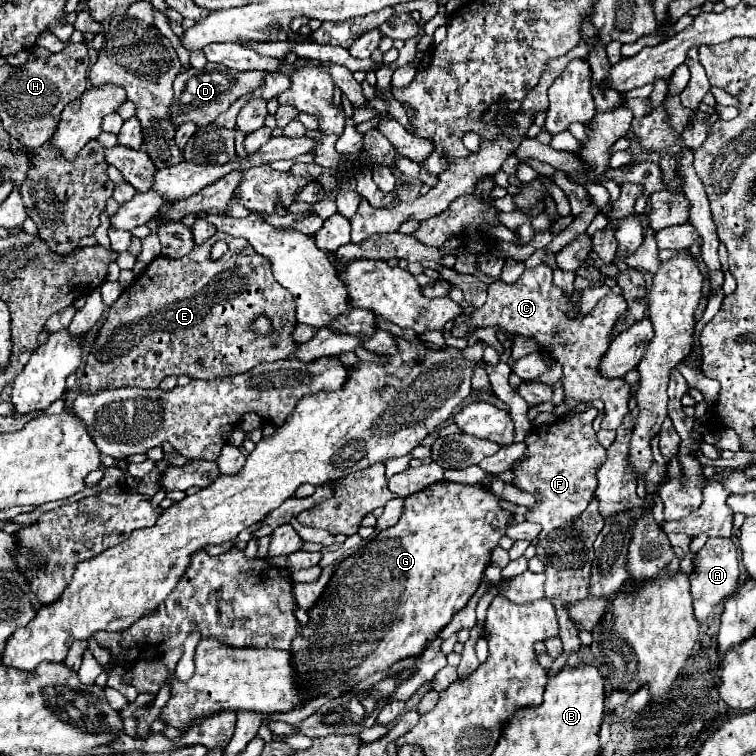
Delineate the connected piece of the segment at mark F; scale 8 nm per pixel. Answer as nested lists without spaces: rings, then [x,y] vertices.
[[[588,407],[576,415],[556,419],[548,425],[548,429],[532,429],[524,439],[524,455],[512,465],[516,475],[514,485],[536,497],[536,505],[528,509],[526,519],[542,525],[542,537],[562,523],[574,521],[594,497],[598,485],[596,471],[606,461],[606,449],[596,441],[596,431],[592,429],[596,415],[598,409]]]

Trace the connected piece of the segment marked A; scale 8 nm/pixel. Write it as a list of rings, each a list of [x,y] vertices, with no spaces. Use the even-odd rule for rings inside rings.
[[[710,537],[708,543],[696,553],[696,577],[692,579],[692,597],[694,597],[694,615],[698,621],[708,619],[716,605],[728,599],[738,589],[740,567],[736,563],[736,545],[726,537]]]

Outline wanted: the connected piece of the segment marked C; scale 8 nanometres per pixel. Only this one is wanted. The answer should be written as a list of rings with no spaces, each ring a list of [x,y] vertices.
[[[546,263],[526,269],[522,277],[508,285],[504,281],[496,281],[488,287],[488,299],[486,303],[476,309],[464,323],[452,327],[452,337],[468,337],[472,329],[478,327],[502,327],[510,335],[522,335],[530,337],[538,343],[542,353],[548,353],[554,361],[562,365],[562,387],[564,387],[564,403],[570,407],[576,407],[580,401],[592,401],[600,399],[604,401],[604,419],[602,429],[618,429],[622,425],[622,419],[630,413],[628,399],[632,393],[632,385],[624,379],[606,379],[600,375],[598,367],[602,357],[606,355],[614,325],[626,317],[628,303],[622,295],[614,295],[612,291],[606,293],[598,305],[588,313],[576,313],[576,317],[570,317],[572,311],[572,299],[554,285],[552,281],[552,267]]]

